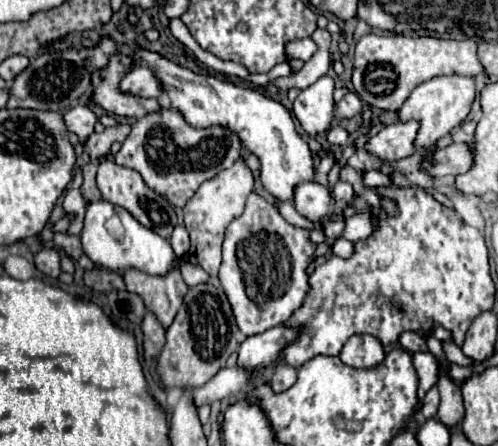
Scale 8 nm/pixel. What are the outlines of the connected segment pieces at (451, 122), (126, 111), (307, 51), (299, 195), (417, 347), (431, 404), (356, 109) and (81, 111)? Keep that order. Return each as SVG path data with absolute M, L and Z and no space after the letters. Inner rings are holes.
M448 75L448 77L434 77L430 81L420 83L410 97L404 101L404 105L398 111L398 119L402 123L406 121L418 121L420 129L416 133L414 145L416 147L432 147L440 137L450 133L456 125L460 125L466 115L470 113L470 105L476 97L476 87L472 77L462 77L462 75Z
M116 55L112 57L112 63L104 69L98 71L92 77L92 85L94 85L94 101L96 105L104 107L110 115L116 117L146 117L154 111L160 111L160 103L158 99L144 99L144 97L132 97L132 95L122 95L120 91L116 91L116 83L122 79L124 73L128 73L130 67L130 59L128 55Z
M298 39L298 41L288 43L288 47L286 47L288 59L302 59L302 61L308 61L316 53L316 49L318 47L312 39Z
M316 181L310 183L302 183L300 187L296 187L296 211L312 221L320 221L330 213L330 189L328 185L320 185Z
M412 331L402 333L402 337L400 337L400 345L402 345L406 351L410 351L410 353L416 353L416 351L428 351L424 337L420 337L420 335L412 333Z
M432 387L426 397L424 397L424 405L422 405L422 417L424 419L434 419L436 417L436 411L438 411L438 389Z
M346 93L344 99L338 103L338 109L336 109L336 115L340 119L352 119L354 115L358 115L362 111L362 101L358 99L356 93Z
M76 105L72 109L66 111L64 121L68 125L68 131L76 133L80 137L80 141L84 143L88 139L88 135L94 131L94 125L98 121L98 117L84 105Z

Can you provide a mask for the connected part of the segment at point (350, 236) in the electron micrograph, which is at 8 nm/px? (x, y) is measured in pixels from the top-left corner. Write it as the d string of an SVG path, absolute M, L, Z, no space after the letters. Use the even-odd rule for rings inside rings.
M360 203L356 207L356 213L345 220L345 228L342 234L344 239L348 241L356 241L356 239L364 239L372 233L372 215L370 215L370 205L368 203Z

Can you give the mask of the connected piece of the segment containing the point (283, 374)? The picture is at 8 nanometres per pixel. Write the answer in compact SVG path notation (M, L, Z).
M280 363L274 367L272 375L270 375L270 383L274 391L284 391L288 389L292 383L296 383L296 369L290 367L288 363Z

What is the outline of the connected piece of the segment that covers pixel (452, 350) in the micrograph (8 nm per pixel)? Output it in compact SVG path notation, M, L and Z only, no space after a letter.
M442 343L442 345L444 345L444 353L446 353L448 361L458 363L462 367L480 367L480 363L474 363L472 359L468 359L456 343Z

